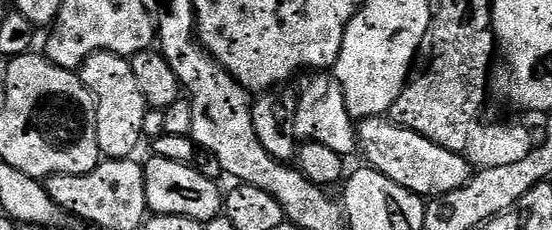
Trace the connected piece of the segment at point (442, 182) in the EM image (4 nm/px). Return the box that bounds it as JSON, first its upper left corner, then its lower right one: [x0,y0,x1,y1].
[357,118,473,197]

